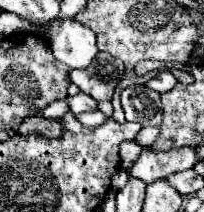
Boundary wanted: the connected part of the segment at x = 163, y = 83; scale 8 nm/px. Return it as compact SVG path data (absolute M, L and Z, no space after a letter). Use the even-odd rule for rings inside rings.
M160 72L152 80L148 80L146 84L148 84L148 88L162 94L162 92L168 92L168 90L172 90L176 86L176 78L170 72Z

